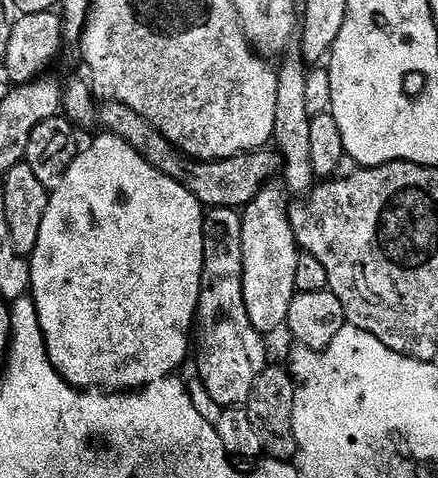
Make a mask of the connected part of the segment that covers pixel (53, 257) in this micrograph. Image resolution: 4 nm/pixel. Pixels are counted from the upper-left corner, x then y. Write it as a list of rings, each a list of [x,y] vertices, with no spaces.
[[[100,134],[93,140],[93,144],[89,144],[78,151],[71,166],[67,166],[67,172],[63,174],[63,178],[59,182],[59,186],[51,189],[49,201],[47,202],[47,210],[43,214],[43,226],[39,226],[39,242],[35,242],[35,250],[29,260],[29,269],[31,270],[31,282],[33,287],[31,295],[35,306],[37,307],[37,317],[39,318],[39,326],[45,335],[45,349],[49,355],[51,366],[55,366],[57,373],[62,376],[73,388],[82,390],[97,389],[97,390],[143,390],[151,382],[162,380],[168,376],[174,375],[178,370],[177,367],[184,362],[185,359],[190,359],[191,356],[191,333],[195,328],[195,317],[197,307],[199,306],[199,294],[201,293],[201,279],[203,278],[203,222],[205,221],[205,212],[203,205],[194,198],[188,190],[183,186],[179,186],[179,182],[175,182],[171,178],[167,178],[167,174],[163,174],[159,170],[155,170],[155,166],[151,166],[141,157],[135,149],[127,142],[123,142],[123,138],[112,134]]]

